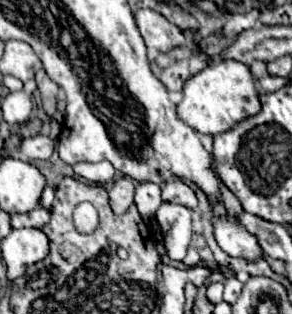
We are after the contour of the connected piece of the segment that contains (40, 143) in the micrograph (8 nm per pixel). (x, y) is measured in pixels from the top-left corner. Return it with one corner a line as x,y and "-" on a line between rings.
44,135
26,137
20,141
18,151
24,153
28,159
50,159
50,155
54,151
54,141

